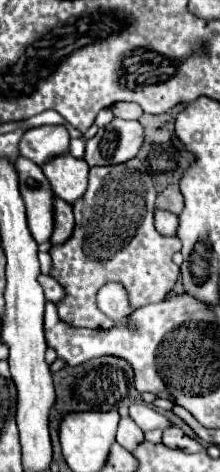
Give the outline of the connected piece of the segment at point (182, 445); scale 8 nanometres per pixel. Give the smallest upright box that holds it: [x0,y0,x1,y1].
[163,427,203,453]

